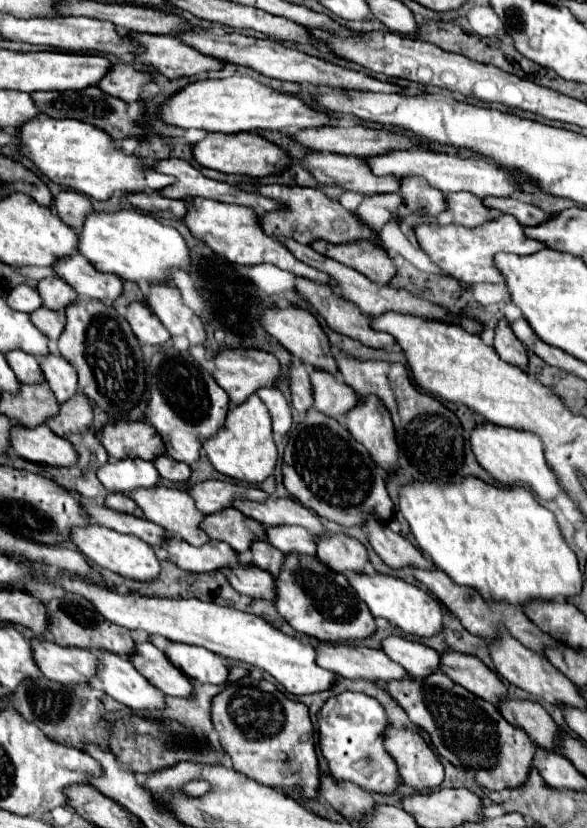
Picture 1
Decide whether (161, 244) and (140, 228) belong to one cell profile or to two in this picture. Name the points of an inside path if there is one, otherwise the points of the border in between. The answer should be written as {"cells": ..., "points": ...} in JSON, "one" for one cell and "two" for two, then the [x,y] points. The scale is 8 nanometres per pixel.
{"cells":"one","points":[[163,239]]}

